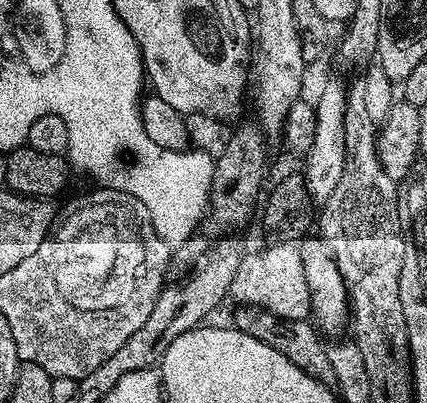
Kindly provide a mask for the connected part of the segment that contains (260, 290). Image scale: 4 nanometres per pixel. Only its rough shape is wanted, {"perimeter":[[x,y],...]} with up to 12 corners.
{"perimeter":[[297,243],[247,251],[232,278],[239,305],[311,315]]}

